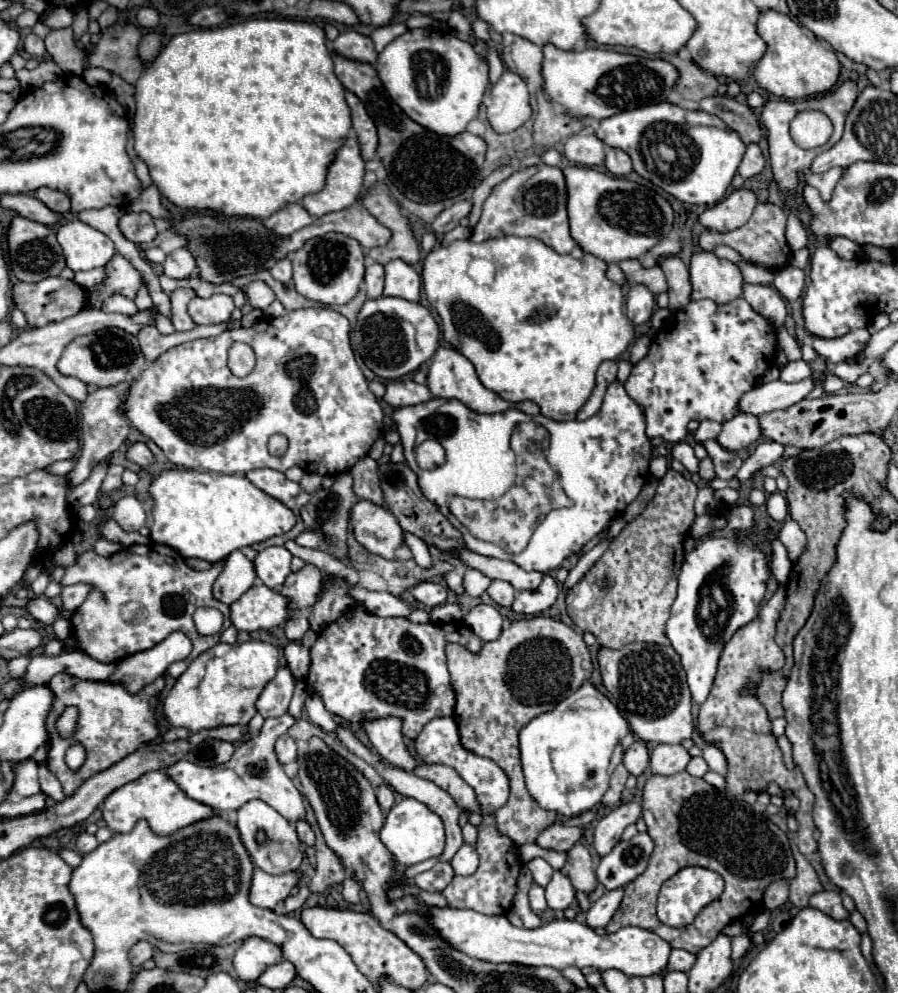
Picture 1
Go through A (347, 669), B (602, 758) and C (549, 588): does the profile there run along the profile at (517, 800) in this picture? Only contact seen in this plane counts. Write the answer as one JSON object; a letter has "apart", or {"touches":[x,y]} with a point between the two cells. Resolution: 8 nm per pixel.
{"A":{"touches":[448,669]},"B":{"touches":[520,750]},"C":{"touches":[534,615]}}

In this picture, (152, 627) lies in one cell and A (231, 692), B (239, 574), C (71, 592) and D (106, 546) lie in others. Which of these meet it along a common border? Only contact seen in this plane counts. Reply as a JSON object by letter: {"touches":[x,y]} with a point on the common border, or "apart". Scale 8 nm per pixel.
{"A":{"touches":[196,657]},"B":{"touches":[213,586]},"C":{"touches":[87,594]},"D":{"touches":[106,555]}}

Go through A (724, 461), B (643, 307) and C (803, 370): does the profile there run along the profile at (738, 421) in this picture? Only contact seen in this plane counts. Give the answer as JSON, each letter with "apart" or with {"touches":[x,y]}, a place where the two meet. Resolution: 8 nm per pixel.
{"A":{"touches":[724,447]},"B":"apart","C":"apart"}

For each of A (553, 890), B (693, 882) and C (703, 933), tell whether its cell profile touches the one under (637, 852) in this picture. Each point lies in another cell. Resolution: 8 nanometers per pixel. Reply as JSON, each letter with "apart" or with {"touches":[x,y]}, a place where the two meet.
{"A":"apart","B":"apart","C":{"touches":[648,860]}}

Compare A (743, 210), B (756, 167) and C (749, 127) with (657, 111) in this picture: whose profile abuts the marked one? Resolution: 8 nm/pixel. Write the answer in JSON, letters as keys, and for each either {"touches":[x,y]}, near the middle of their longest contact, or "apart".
{"A":{"touches":[718,201]},"B":{"touches":[741,158]},"C":{"touches":[724,122]}}

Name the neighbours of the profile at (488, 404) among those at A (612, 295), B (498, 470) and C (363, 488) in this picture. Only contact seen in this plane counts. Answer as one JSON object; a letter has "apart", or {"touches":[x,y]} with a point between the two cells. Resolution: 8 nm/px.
{"A":{"touches":[484,385]},"B":{"touches":[478,411]},"C":"apart"}

